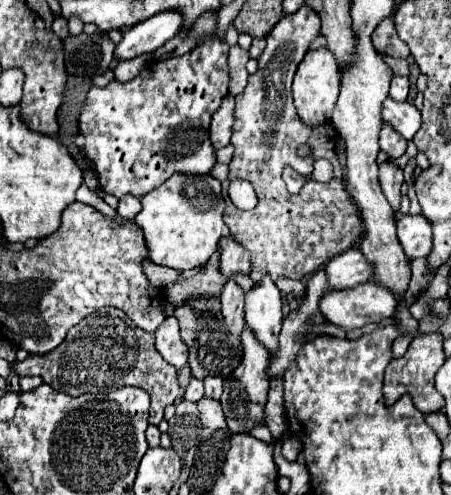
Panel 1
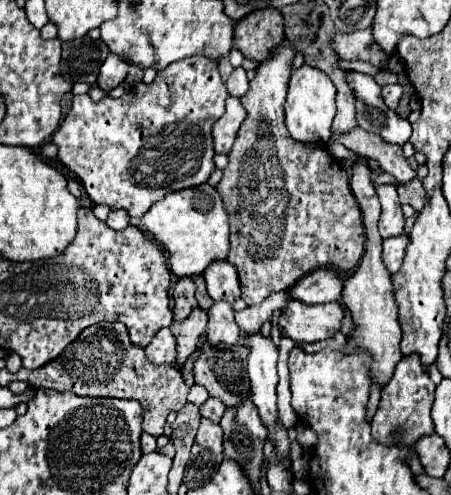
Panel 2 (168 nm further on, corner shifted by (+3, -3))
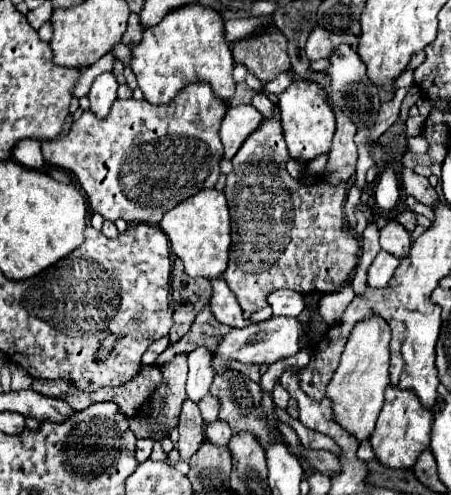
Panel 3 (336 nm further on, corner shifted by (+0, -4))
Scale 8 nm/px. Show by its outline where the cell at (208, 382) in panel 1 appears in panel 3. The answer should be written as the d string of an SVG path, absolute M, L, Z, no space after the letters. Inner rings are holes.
M218 419L218 421L212 421L212 423L206 423L206 435L216 445L228 445L228 441L232 437L232 429L228 429L228 425L224 425Z

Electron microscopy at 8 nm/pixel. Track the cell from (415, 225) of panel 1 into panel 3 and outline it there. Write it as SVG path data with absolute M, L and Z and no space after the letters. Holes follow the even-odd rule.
M380 251L372 263L372 267L368 269L368 285L370 287L384 287L388 285L388 281L392 279L396 267L400 265L398 257L392 257L392 253L388 251Z

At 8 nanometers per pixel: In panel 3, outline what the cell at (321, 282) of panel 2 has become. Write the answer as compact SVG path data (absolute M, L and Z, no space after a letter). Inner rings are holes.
M278 289L268 297L274 315L298 317L306 309L306 295L292 289Z

